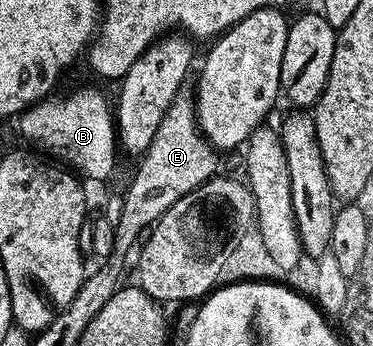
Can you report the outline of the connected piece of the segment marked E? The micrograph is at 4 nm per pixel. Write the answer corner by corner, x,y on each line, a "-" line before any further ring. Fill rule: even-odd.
187,93
176,95
170,109
166,109
162,117
162,125
158,125
158,133
154,133
154,141
150,141
139,158
140,165
127,191
123,192
122,215
116,228
117,242
123,246
130,244
132,237
151,228
186,193
213,178
218,171
216,155
218,156
217,148
205,139
196,123
195,98

